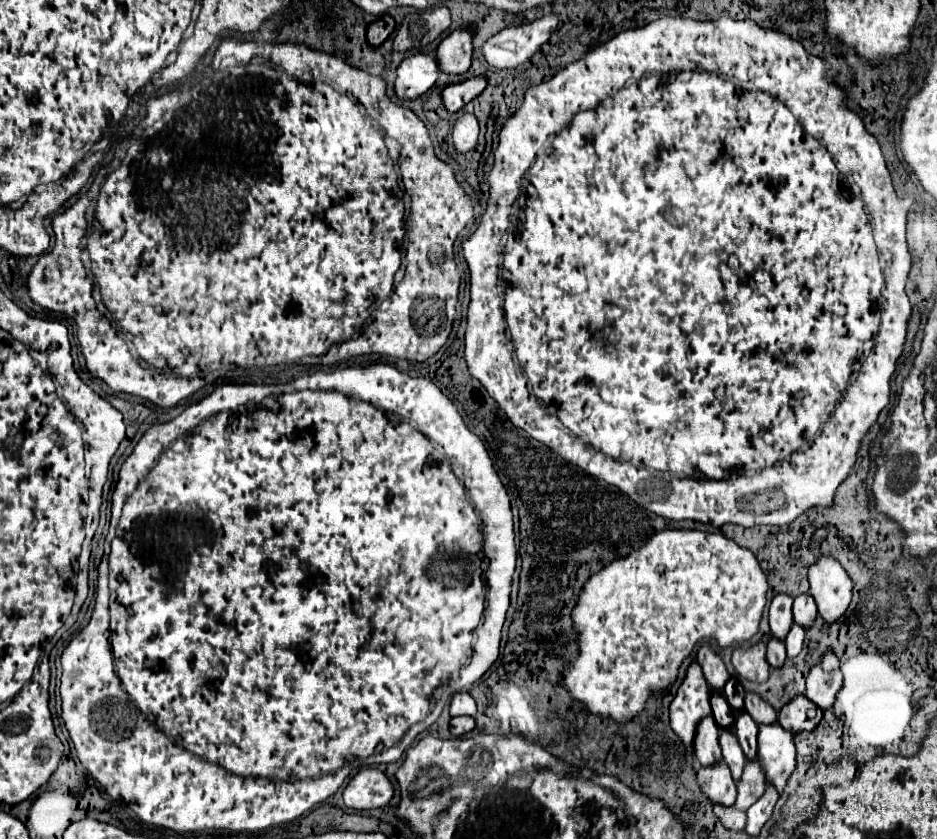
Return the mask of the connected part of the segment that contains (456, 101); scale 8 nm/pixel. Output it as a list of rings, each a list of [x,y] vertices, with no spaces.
[[[474,76],[456,84],[448,84],[442,92],[442,100],[448,112],[458,112],[460,108],[464,108],[470,100],[474,100],[484,88],[486,88],[488,80],[486,76]]]

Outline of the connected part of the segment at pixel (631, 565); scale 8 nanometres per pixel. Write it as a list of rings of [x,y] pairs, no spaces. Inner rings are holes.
[[[662,530],[654,534],[640,550],[612,560],[584,584],[572,612],[580,654],[564,670],[570,696],[584,702],[590,712],[608,716],[614,722],[632,720],[644,710],[654,690],[668,690],[696,642],[716,640],[718,646],[730,646],[732,642],[752,638],[766,606],[766,590],[766,574],[756,556],[718,532]]]

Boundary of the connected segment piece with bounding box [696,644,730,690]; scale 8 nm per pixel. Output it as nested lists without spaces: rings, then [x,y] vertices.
[[[702,644],[702,648],[696,654],[696,660],[700,662],[700,666],[704,670],[704,678],[706,678],[708,686],[710,686],[710,690],[724,690],[724,684],[728,682],[730,674],[726,670],[726,664],[712,650],[710,644]]]

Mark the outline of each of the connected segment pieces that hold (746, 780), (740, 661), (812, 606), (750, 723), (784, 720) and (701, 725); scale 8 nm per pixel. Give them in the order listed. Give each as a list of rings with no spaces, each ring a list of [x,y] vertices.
[[[758,756],[754,760],[746,760],[744,772],[736,782],[736,786],[738,786],[738,800],[734,806],[740,810],[748,810],[748,806],[752,806],[752,802],[756,802],[760,794],[764,794],[764,768]]]
[[[758,642],[750,648],[736,648],[732,654],[732,664],[742,678],[752,682],[764,682],[770,674],[770,664],[766,660],[766,644]]]
[[[800,594],[794,598],[794,622],[800,626],[812,626],[812,618],[816,618],[816,602],[810,594]]]
[[[742,710],[736,714],[734,728],[736,728],[738,740],[740,740],[740,746],[746,754],[746,758],[752,758],[752,754],[756,754],[756,750],[758,750],[758,746],[756,746],[756,734],[758,734],[756,722],[752,720],[752,716],[746,710]]]
[[[806,696],[792,698],[778,714],[780,724],[792,732],[812,730],[822,720],[822,710],[816,708]]]
[[[712,714],[708,718],[702,718],[696,726],[694,736],[694,754],[702,766],[710,766],[712,762],[718,762],[722,758],[718,738],[720,738],[720,726],[714,722]]]

